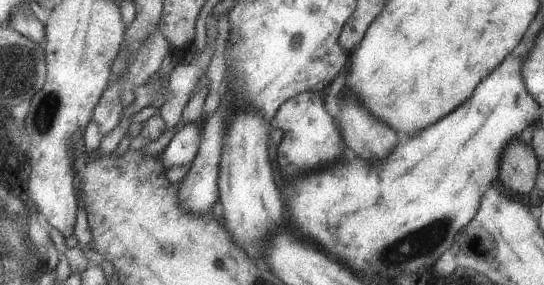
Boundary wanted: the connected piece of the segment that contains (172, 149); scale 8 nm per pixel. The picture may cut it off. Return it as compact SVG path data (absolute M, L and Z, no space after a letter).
M192 122L185 126L171 141L161 156L170 170L174 167L193 165L200 154L200 146L204 140L203 126L198 122Z

